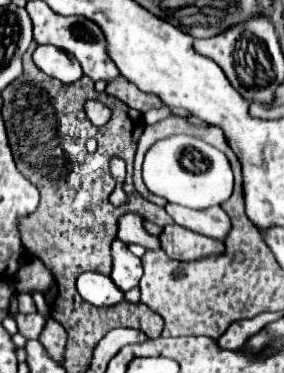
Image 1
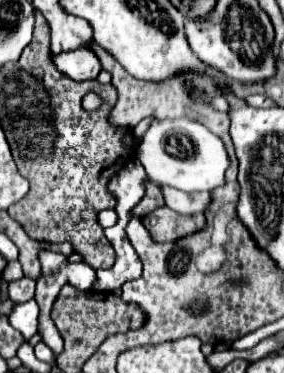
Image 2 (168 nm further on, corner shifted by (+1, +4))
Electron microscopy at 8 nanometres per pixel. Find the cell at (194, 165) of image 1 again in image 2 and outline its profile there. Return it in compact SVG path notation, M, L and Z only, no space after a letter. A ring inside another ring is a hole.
M190 118L152 120L142 134L136 148L136 156L146 168L148 176L156 184L168 184L184 192L212 190L224 184L224 172L228 168L228 154L222 140L212 134L204 124Z

